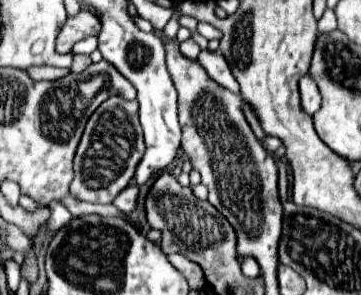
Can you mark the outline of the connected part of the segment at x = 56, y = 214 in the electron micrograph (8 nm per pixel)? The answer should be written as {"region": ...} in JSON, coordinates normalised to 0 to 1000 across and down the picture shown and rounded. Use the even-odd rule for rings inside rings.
{"region":[[[144,678],[144,685],[133,692],[133,705],[139,705],[139,746],[127,753],[127,773],[133,773],[139,793],[144,793],[144,786],[155,786],[155,773],[172,773],[199,732],[194,732],[188,705],[183,705],[172,685],[161,685],[161,678]]]}

